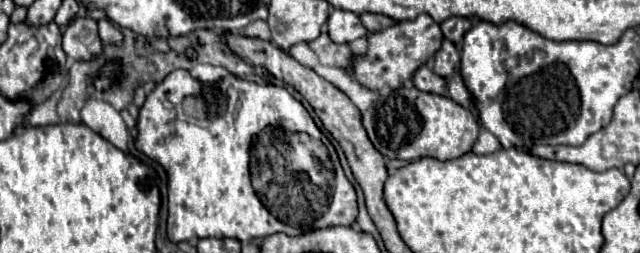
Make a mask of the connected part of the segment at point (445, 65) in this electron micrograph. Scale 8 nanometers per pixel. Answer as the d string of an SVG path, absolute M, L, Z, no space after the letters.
M444 41L442 49L434 55L434 73L448 79L454 73L454 67L458 65L458 61L460 61L458 49L450 41Z

